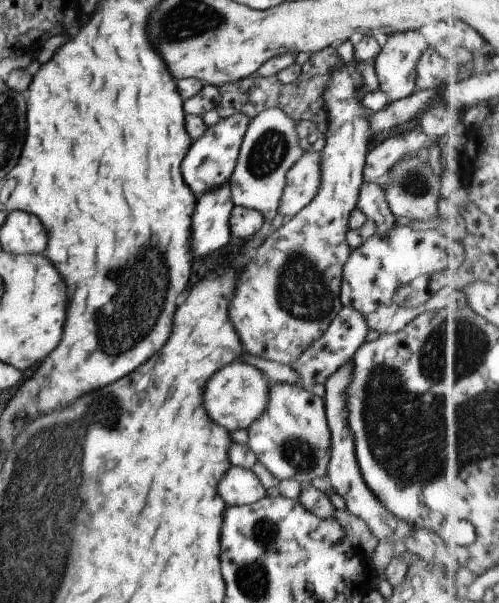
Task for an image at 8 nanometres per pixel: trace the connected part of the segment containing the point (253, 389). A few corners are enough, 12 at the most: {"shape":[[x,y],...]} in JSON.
{"shape":[[239,360],[203,391],[211,421],[231,435],[267,409],[269,381]]}

